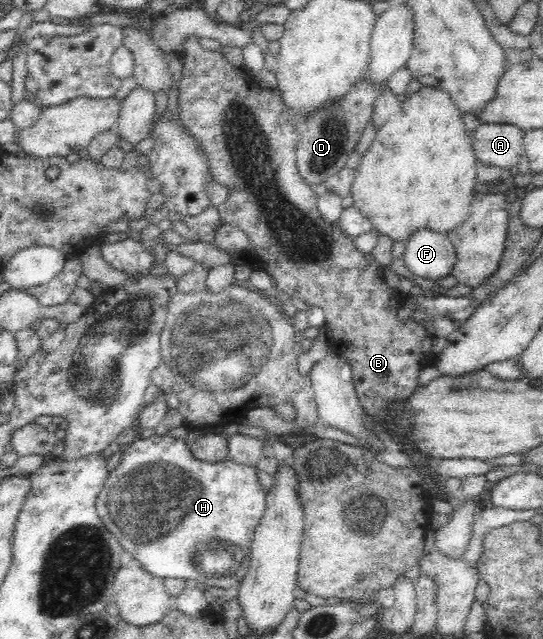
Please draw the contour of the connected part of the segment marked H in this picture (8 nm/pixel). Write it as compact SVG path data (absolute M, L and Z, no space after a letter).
M155 434L150 438L141 437L139 440L135 439L134 442L123 447L121 463L109 473L97 497L97 515L99 515L99 519L102 522L105 522L105 529L109 529L111 535L117 538L117 541L121 544L121 547L131 554L141 564L141 567L152 576L163 580L179 578L187 583L205 583L209 588L221 586L223 589L228 589L238 586L243 581L245 574L248 574L246 568L250 563L249 556L252 541L255 528L259 526L263 511L265 511L267 490L261 487L261 483L258 481L256 473L258 468L256 466L242 465L227 458L217 462L203 462L202 460L197 460L191 454L191 449L188 446L183 439L175 439L171 435Z

